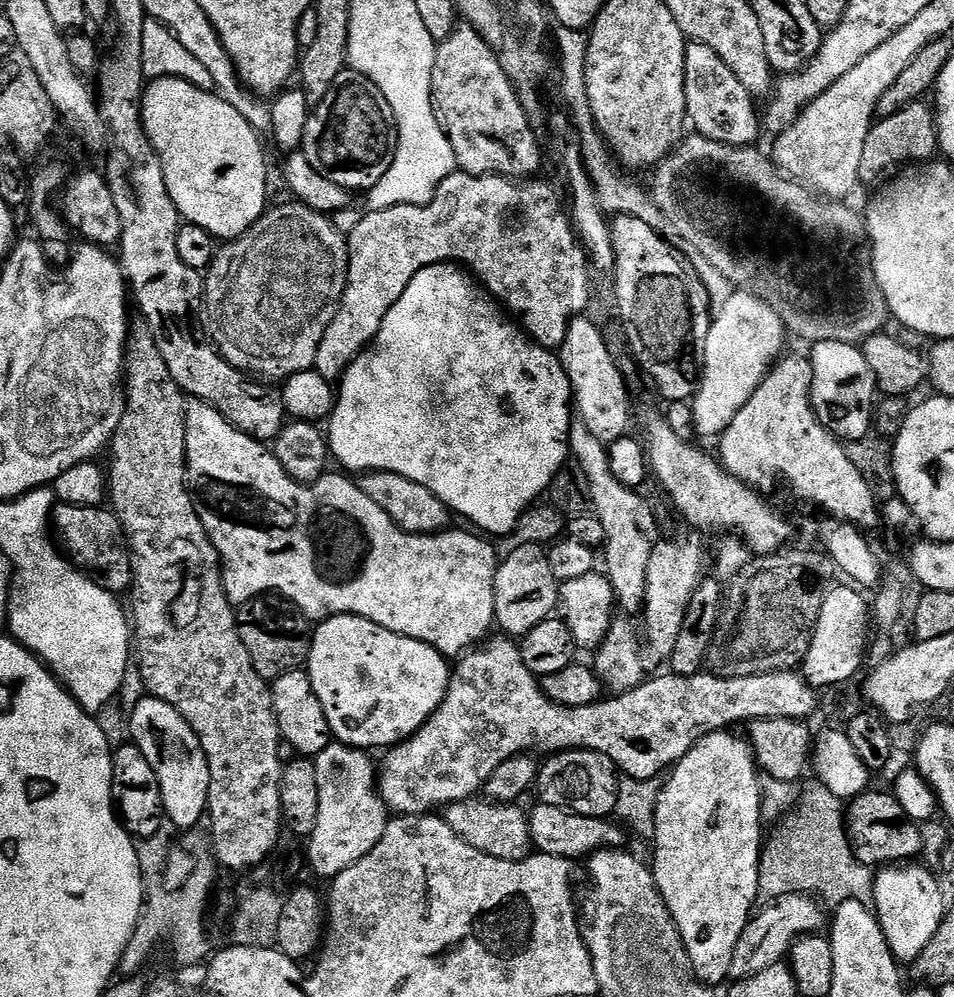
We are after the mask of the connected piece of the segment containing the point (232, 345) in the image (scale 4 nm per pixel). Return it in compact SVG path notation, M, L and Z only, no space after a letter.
M299 202L291 203L284 204L281 208L269 207L249 232L244 232L236 240L225 243L215 253L212 264L206 269L204 276L206 320L211 328L211 339L222 354L222 358L230 362L230 366L234 366L239 372L249 373L268 382L276 382L272 380L283 382L290 376L299 376L315 369L322 334L326 334L330 322L334 322L334 314L340 308L340 299L344 297L344 288L348 284L348 242L346 236L332 224L332 216L323 212L315 212L310 206Z

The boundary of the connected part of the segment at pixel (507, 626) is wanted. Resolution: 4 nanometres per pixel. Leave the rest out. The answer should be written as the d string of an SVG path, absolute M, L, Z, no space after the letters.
M528 544L514 550L509 557L499 561L494 578L495 623L499 631L509 638L523 638L534 626L549 619L560 603L560 584L554 570L550 570L550 558L545 545Z

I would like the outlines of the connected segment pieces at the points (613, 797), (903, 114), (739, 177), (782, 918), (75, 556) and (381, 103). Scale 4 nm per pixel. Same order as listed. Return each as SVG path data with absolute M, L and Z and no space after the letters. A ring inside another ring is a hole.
M574 748L549 755L545 760L548 761L540 764L540 772L536 775L534 785L539 803L558 806L558 810L590 818L608 818L615 813L622 780L616 764L610 762L610 758L591 752L588 748Z
M924 102L911 104L898 110L898 114L885 116L873 123L870 134L866 134L862 162L858 165L861 185L876 183L879 185L889 174L895 173L905 166L919 166L931 161L935 157L932 155L937 155L936 117L933 109L929 105L927 108L926 105L927 103ZM887 172L892 173L887 174Z
M699 134L685 135L684 139L673 148L664 160L656 165L652 176L650 195L652 200L660 207L662 214L668 219L670 228L673 228L698 255L703 263L712 267L726 278L733 289L748 292L757 296L763 304L768 304L782 318L785 329L792 332L800 340L809 340L809 345L818 342L846 342L860 346L872 335L883 333L888 328L890 313L888 303L876 281L876 271L872 268L872 249L868 243L868 225L865 217L860 216L852 208L847 208L847 203L839 200L830 200L809 188L807 184L780 171L776 161L767 151L759 152L759 147L743 148L742 146L726 146L722 142L714 142L710 138Z
M804 893L786 894L782 898L765 903L765 908L749 919L738 946L734 946L734 962L730 962L730 977L733 981L745 980L754 974L762 974L770 966L781 963L787 957L788 949L800 936L811 936L825 927L826 916L813 897Z
M57 503L52 509L51 527L54 539L79 571L98 578L108 592L113 594L127 593L132 586L132 554L115 512L107 507L87 508Z
M352 74L349 77L348 81L345 79L336 84L334 91L328 93L320 105L311 109L302 151L310 166L314 166L314 170L318 170L322 178L330 178L330 182L359 194L386 178L386 170L390 170L396 157L400 131L396 125L394 110L390 102L386 102L386 94L382 94L382 90L378 90L378 86L371 84L364 76Z

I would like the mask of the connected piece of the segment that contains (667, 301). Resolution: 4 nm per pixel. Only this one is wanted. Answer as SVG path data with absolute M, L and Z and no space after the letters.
M617 215L611 226L616 254L616 304L624 319L631 355L652 375L665 401L691 401L702 371L706 334L710 334L712 325L709 290L700 280L699 271L679 260L653 225L640 218Z

